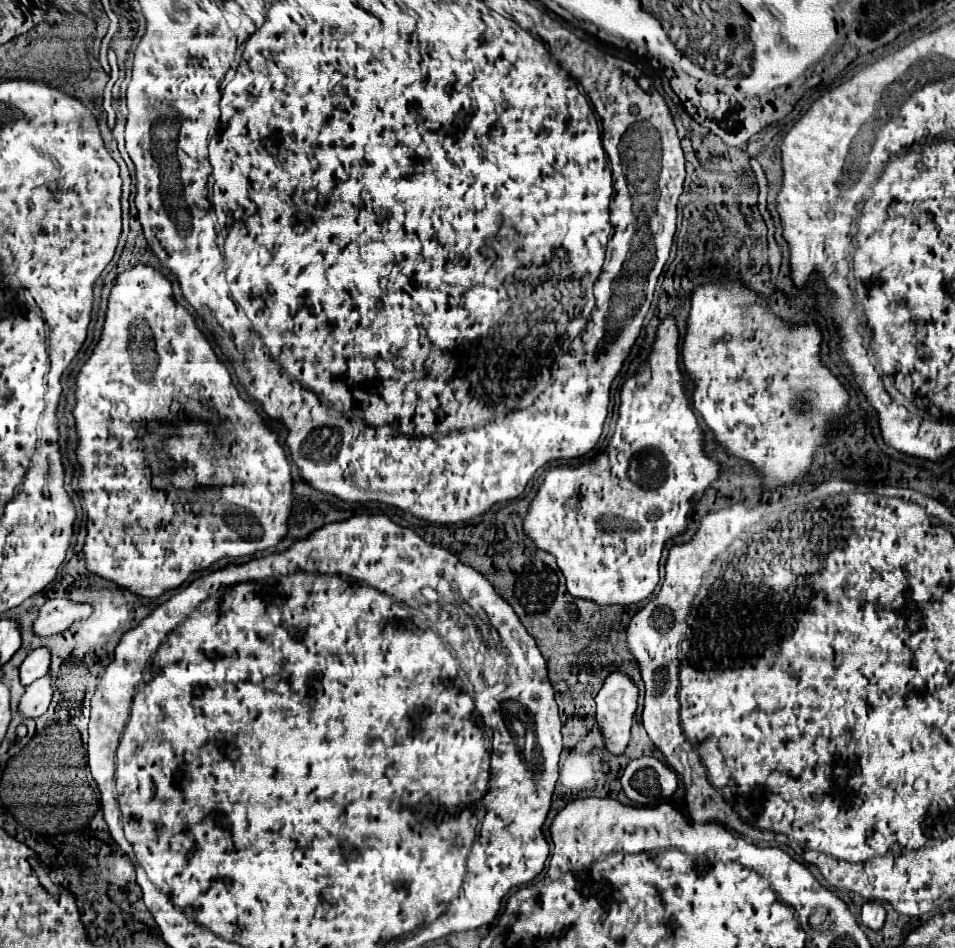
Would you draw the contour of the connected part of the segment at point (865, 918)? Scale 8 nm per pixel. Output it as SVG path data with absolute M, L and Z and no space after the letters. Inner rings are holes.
M864 902L862 904L860 920L862 920L864 926L868 926L872 930L878 930L878 928L882 928L884 918L886 918L886 910L882 908L880 902Z

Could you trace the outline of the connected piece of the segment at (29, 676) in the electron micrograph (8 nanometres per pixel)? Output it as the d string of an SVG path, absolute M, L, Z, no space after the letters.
M40 646L40 648L30 650L28 656L26 656L26 660L20 666L22 684L28 686L30 682L34 682L36 678L40 678L48 670L50 670L50 650L46 646Z

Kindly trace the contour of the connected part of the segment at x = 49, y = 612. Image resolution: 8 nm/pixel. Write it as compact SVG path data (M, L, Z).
M48 598L40 608L38 618L34 620L34 632L40 636L52 636L56 632L66 630L72 622L80 618L88 618L92 614L92 606L88 602L74 602L68 598Z

